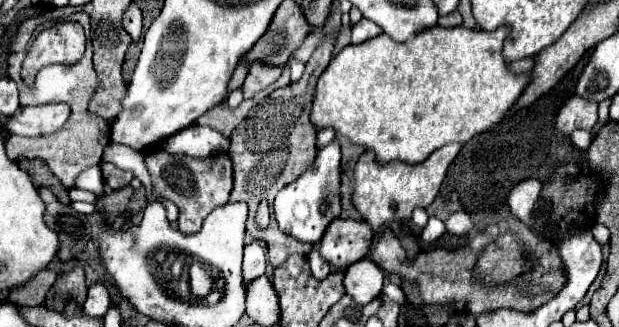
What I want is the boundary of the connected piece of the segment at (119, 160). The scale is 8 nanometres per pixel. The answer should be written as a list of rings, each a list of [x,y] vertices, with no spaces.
[[[110,141],[104,149],[104,157],[102,161],[110,161],[114,163],[116,167],[120,169],[126,169],[126,171],[132,171],[134,177],[138,177],[146,191],[148,191],[148,197],[150,197],[150,173],[146,169],[146,163],[144,163],[144,155],[128,145],[120,145],[120,143],[114,143]]]

